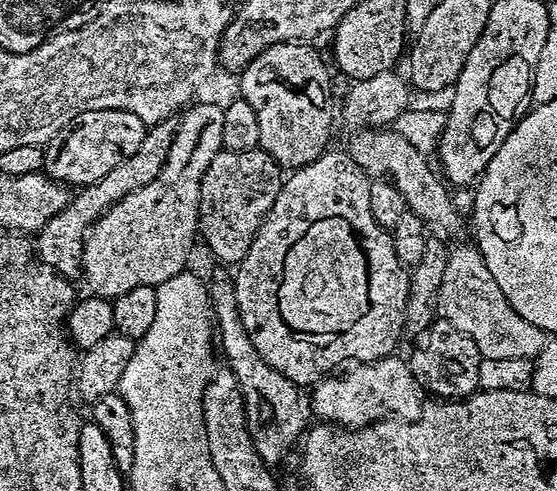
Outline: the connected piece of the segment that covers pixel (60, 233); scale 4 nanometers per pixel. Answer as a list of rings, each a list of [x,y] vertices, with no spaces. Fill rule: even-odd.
[[[171,119],[158,121],[157,124],[150,126],[145,139],[141,139],[141,147],[137,147],[134,155],[129,155],[125,163],[113,167],[113,171],[109,171],[105,179],[97,179],[97,183],[82,186],[78,192],[80,194],[76,198],[74,196],[57,215],[53,215],[49,223],[45,223],[45,227],[37,234],[37,252],[47,265],[53,266],[58,273],[68,279],[75,279],[78,273],[80,276],[84,272],[83,248],[87,246],[87,234],[91,232],[95,222],[117,202],[125,199],[133,191],[153,183],[153,179],[161,175],[161,167],[165,167],[169,147],[173,147],[175,126],[176,122]]]

